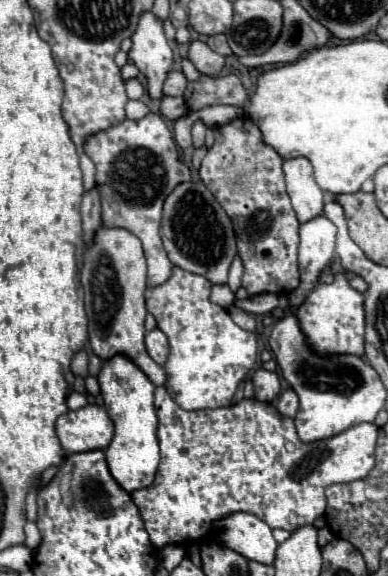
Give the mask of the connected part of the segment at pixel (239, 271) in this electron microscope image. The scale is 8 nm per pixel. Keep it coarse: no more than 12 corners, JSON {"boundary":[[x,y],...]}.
{"boundary":[[241,258],[231,264],[229,286],[233,292],[241,286],[243,262]]}

